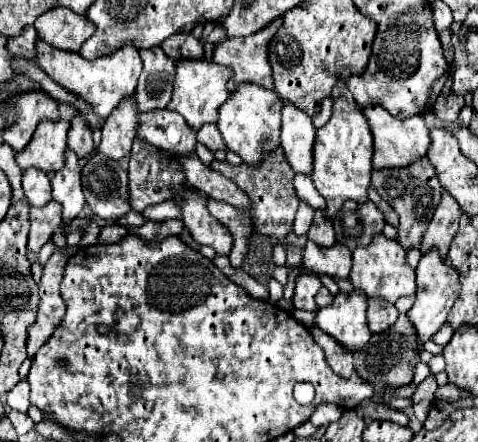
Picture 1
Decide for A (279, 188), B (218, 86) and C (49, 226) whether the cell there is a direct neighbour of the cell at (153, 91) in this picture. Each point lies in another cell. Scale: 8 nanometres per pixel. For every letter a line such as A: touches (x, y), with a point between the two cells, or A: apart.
A: apart
B: touches (172, 84)
C: apart

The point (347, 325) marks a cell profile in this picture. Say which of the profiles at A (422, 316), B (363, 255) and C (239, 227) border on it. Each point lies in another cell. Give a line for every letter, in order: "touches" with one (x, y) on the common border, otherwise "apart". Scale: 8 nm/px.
A: apart
B: touches (363, 292)
C: apart

